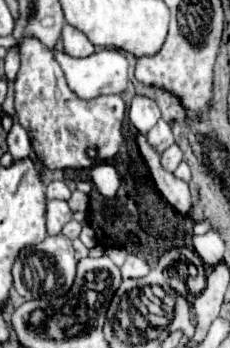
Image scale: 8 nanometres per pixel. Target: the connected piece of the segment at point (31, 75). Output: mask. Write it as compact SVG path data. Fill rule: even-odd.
M26 37L20 43L20 71L16 79L16 119L28 131L32 149L44 169L94 167L96 161L88 157L88 149L98 151L98 163L112 159L122 143L122 121L126 105L120 95L102 95L94 99L80 99L66 85L64 73L54 59L54 51L44 47L38 39Z

